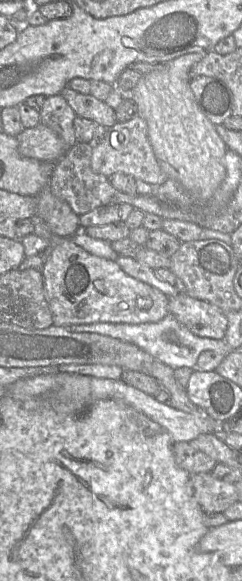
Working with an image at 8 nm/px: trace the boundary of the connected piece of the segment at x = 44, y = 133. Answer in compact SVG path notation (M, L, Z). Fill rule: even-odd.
M42 123L24 128L17 140L21 155L42 162L56 162L66 152L58 134Z

